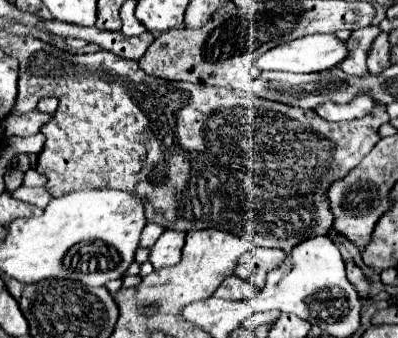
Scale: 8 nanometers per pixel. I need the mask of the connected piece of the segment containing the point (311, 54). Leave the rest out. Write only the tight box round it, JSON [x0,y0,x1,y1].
[257,35,349,73]

